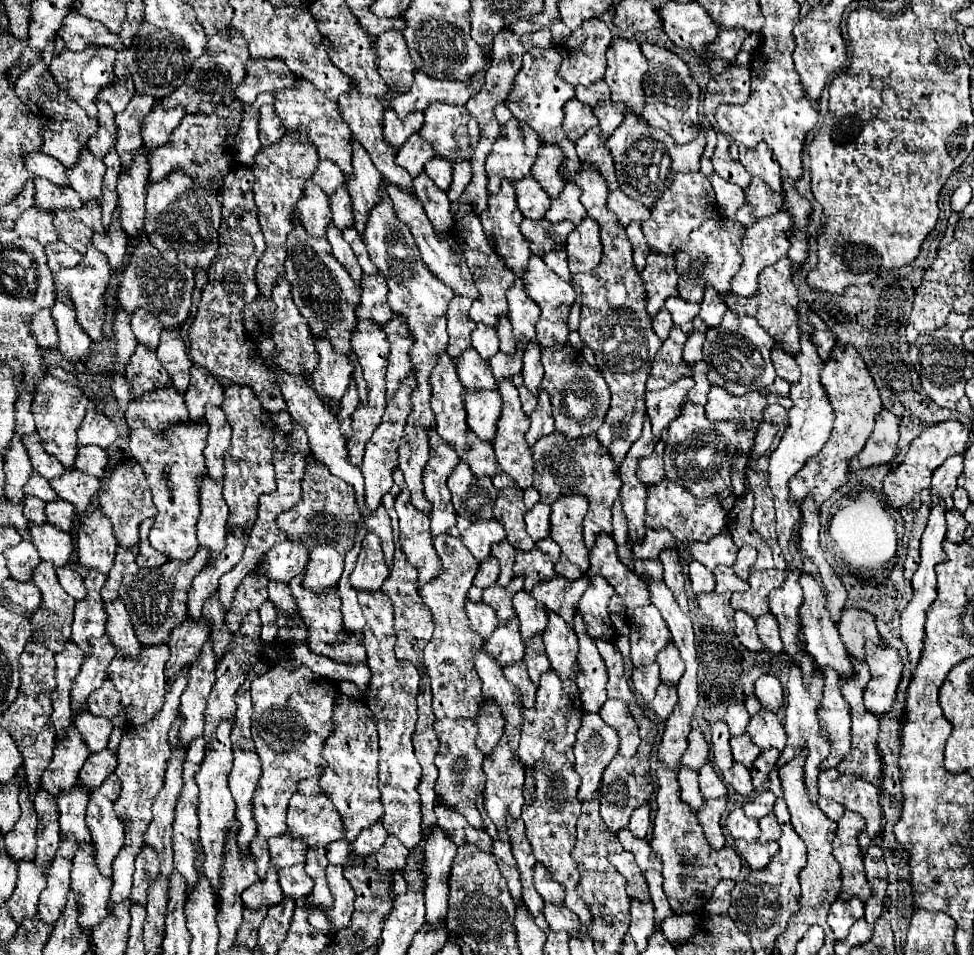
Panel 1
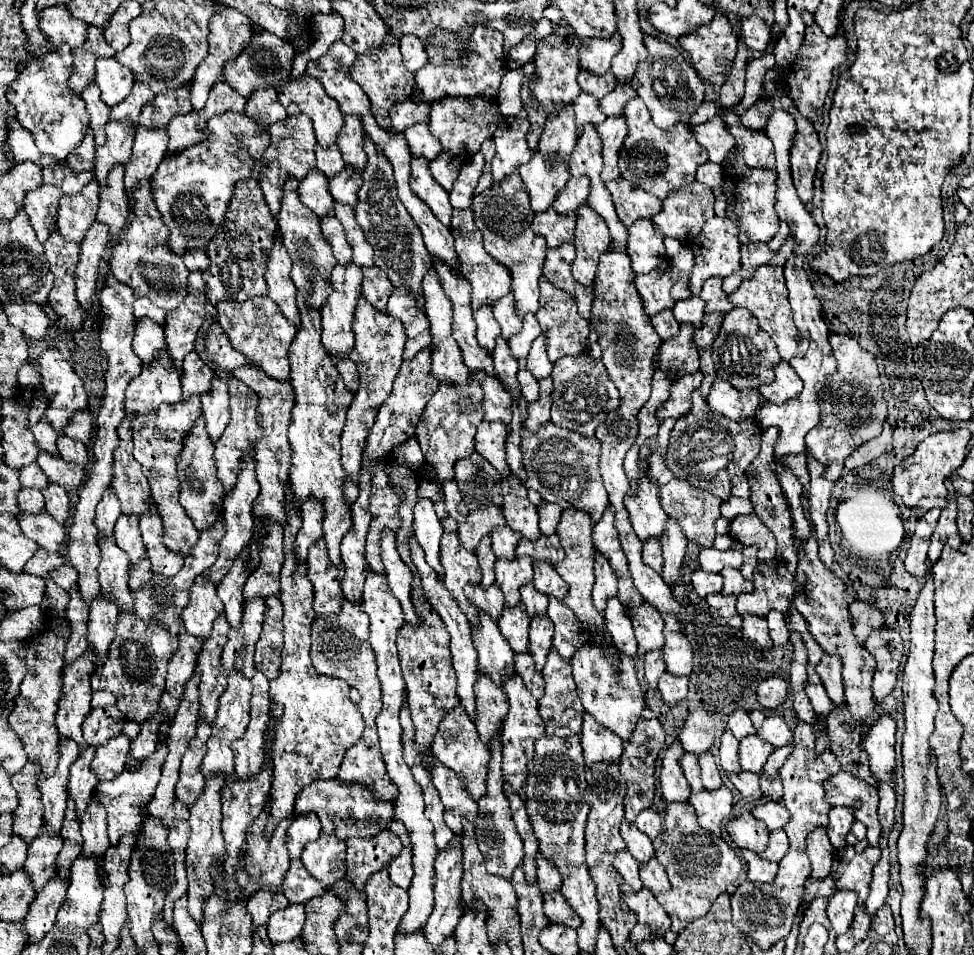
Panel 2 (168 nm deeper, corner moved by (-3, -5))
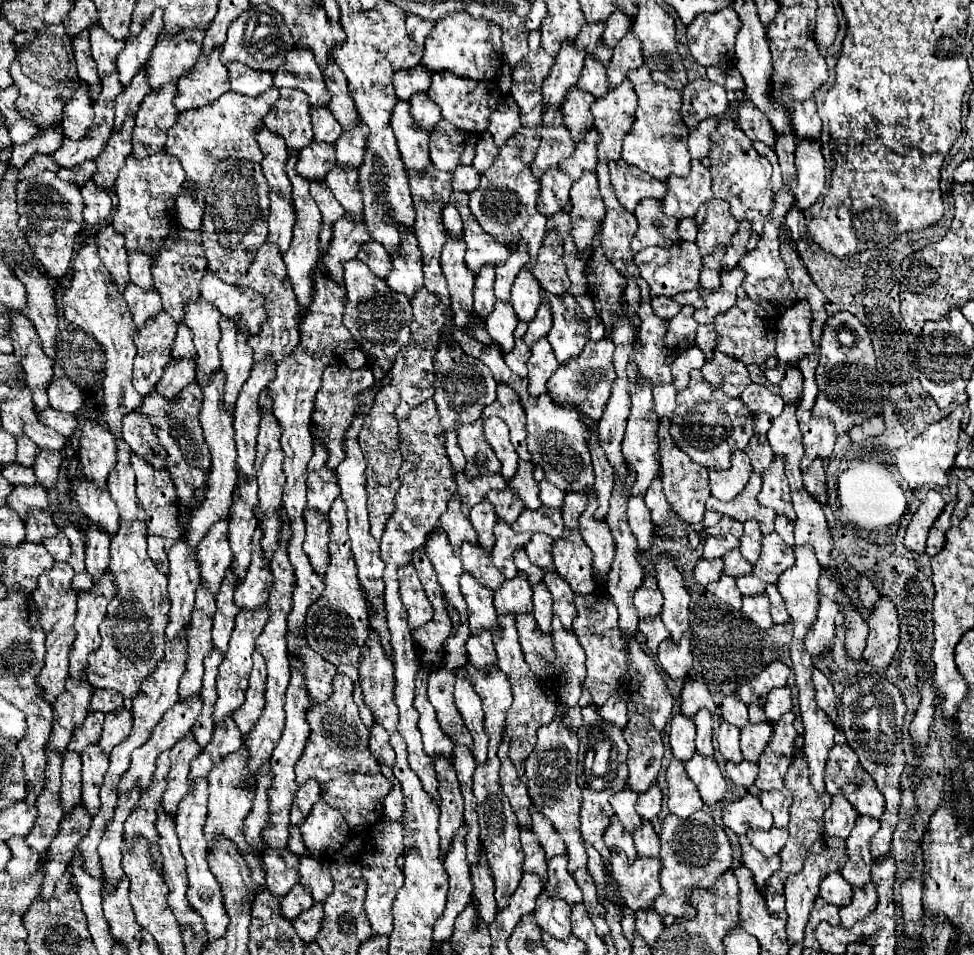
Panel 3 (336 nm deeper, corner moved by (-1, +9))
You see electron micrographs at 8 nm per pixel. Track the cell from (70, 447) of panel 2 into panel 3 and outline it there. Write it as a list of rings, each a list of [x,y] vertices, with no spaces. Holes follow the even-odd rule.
[[[50,408],[50,412],[42,412],[42,420],[40,422],[50,426],[50,428],[54,428],[56,432],[60,432],[66,438],[70,438],[78,430],[78,420],[74,416],[58,412],[54,408]]]

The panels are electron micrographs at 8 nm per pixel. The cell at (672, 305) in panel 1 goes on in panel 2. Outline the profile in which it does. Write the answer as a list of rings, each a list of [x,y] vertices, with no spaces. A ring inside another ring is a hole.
[[[700,296],[680,300],[680,302],[676,302],[672,312],[680,324],[692,324],[692,326],[700,328],[702,316],[704,316],[704,300]]]

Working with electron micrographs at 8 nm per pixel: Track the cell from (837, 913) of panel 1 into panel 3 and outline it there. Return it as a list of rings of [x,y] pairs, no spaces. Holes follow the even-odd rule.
[[[834,872],[830,876],[826,876],[820,884],[820,896],[824,902],[834,904],[838,908],[850,904],[852,898],[852,886],[842,878],[840,872]]]

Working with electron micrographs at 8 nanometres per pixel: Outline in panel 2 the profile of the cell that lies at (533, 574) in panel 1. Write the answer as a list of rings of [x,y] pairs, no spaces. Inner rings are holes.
[[[556,534],[544,538],[540,536],[536,542],[528,542],[522,538],[516,546],[516,556],[530,556],[532,560],[544,560],[550,564],[556,564],[564,558],[564,548],[560,546],[560,538]]]

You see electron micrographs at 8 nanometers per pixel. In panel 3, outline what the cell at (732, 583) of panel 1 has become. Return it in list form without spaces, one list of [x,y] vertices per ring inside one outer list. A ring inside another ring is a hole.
[[[738,550],[726,552],[726,556],[722,556],[722,560],[724,560],[724,574],[728,574],[728,576],[736,578],[736,576],[744,576],[744,574],[752,572],[752,564],[746,562]]]

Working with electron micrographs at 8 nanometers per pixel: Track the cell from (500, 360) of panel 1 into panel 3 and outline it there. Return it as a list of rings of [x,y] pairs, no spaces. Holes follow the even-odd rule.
[[[524,266],[522,272],[518,272],[518,280],[512,288],[512,306],[522,322],[532,322],[540,302],[540,284]]]

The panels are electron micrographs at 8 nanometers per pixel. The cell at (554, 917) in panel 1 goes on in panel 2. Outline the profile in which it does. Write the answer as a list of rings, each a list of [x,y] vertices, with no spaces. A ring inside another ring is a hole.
[[[560,890],[556,894],[544,894],[544,914],[548,916],[550,922],[566,924],[570,928],[580,926],[580,918],[576,918],[576,912],[568,906],[568,902],[564,902]]]

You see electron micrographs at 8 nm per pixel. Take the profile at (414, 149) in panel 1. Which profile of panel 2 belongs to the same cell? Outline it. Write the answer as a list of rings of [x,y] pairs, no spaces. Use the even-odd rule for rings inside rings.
[[[428,124],[408,126],[408,130],[404,130],[404,136],[406,136],[408,146],[410,146],[410,152],[414,156],[424,156],[424,158],[432,160],[432,158],[436,158],[442,152],[440,140],[430,134]]]

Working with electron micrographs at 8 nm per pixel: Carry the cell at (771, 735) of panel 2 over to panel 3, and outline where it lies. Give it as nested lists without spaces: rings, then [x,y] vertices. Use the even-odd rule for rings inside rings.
[[[774,688],[774,692],[770,692],[766,704],[764,704],[764,712],[768,722],[780,720],[786,712],[792,710],[792,698],[790,698],[790,688]]]

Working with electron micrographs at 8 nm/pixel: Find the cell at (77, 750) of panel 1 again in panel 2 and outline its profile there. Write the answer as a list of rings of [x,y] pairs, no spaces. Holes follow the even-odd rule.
[[[92,650],[84,658],[76,658],[68,670],[64,670],[64,688],[62,688],[62,700],[58,702],[60,710],[56,714],[56,726],[60,736],[74,738],[80,748],[86,748],[88,744],[82,738],[82,722],[90,714],[90,676],[94,674],[96,658],[92,658]]]

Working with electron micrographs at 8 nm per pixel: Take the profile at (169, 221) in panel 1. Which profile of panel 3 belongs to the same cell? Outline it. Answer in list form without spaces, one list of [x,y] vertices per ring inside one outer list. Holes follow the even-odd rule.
[[[272,88],[270,92],[266,92],[266,96],[258,96],[254,100],[246,96],[238,96],[236,92],[226,92],[218,100],[214,100],[214,104],[178,114],[178,120],[168,130],[164,152],[180,160],[186,172],[188,190],[192,194],[198,194],[198,190],[206,188],[212,182],[218,162],[226,158],[252,160],[252,162],[264,160],[264,154],[258,146],[256,136],[264,124],[262,120],[266,112],[270,110],[276,98],[278,98],[278,88]]]

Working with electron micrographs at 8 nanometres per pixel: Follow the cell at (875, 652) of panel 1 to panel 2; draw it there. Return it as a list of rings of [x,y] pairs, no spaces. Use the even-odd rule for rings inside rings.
[[[882,628],[876,630],[876,634],[870,634],[864,646],[876,660],[876,672],[872,682],[874,696],[886,698],[896,684],[896,672],[902,658],[902,638],[898,632]]]

